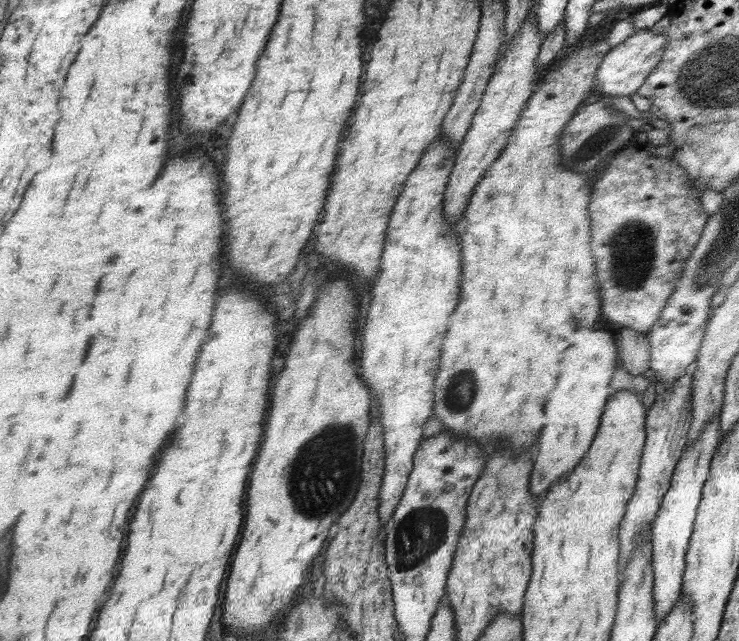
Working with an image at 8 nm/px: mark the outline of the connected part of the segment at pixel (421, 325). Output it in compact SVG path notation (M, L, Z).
M442 134L426 150L422 156L424 164L416 166L416 172L411 172L412 180L408 180L408 188L403 188L404 194L398 198L388 223L388 248L384 248L380 272L373 280L370 290L372 298L366 312L366 324L362 328L362 350L360 349L359 375L372 389L377 398L377 420L383 424L383 441L386 450L386 470L383 471L383 485L379 494L379 516L382 524L390 522L395 516L407 481L412 472L412 456L419 451L422 442L423 428L435 410L435 379L438 378L440 348L446 332L446 318L458 306L460 296L460 240L457 231L452 230L453 224L446 215L446 188L450 182L451 171L454 170L456 149Z

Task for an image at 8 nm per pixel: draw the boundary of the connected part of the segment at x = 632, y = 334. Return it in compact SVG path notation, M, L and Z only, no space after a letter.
M621 328L616 337L622 366L630 374L644 374L646 370L651 368L650 346L647 337L647 335L631 328Z

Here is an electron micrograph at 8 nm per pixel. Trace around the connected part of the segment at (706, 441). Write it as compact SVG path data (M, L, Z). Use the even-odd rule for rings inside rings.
M720 414L707 424L706 431L699 439L683 452L683 457L676 468L671 486L664 493L662 506L651 524L651 565L655 573L655 613L659 623L667 618L680 600L683 590L683 576L687 566L687 550L691 536L695 530L695 520L698 518L699 502L702 499L703 488L710 479L710 468L715 452L720 443Z

